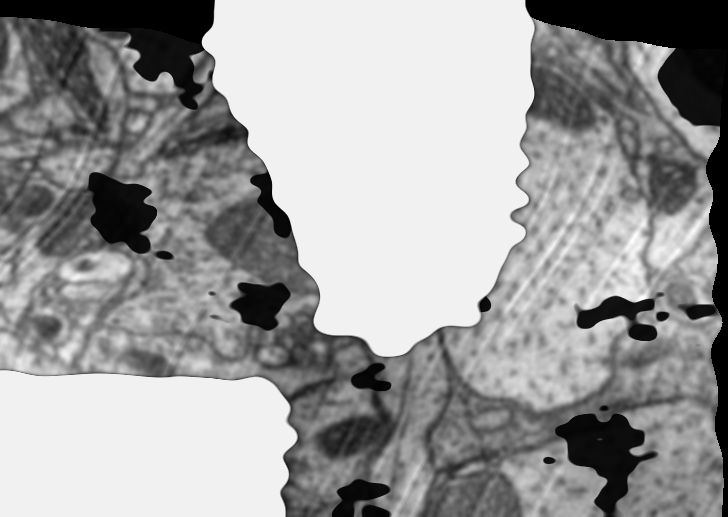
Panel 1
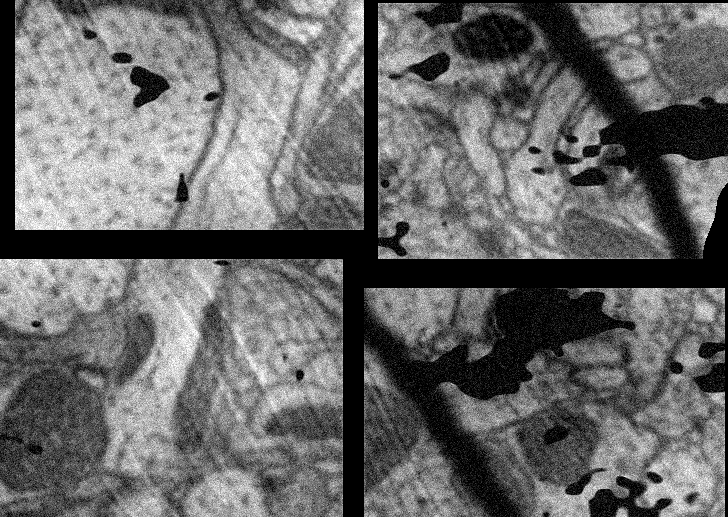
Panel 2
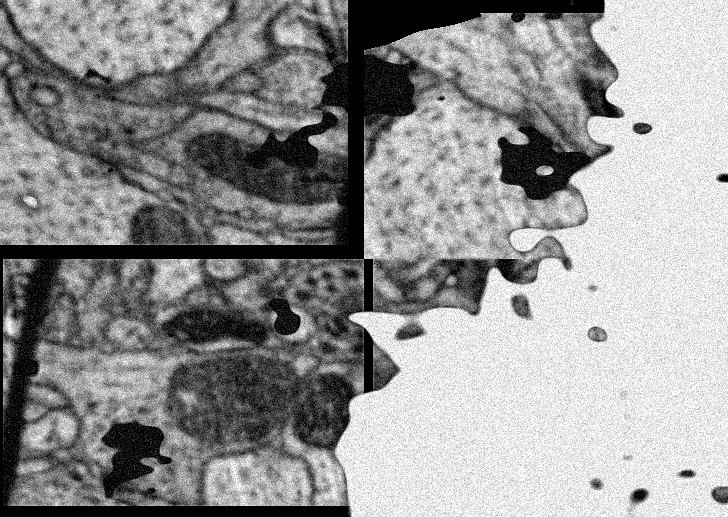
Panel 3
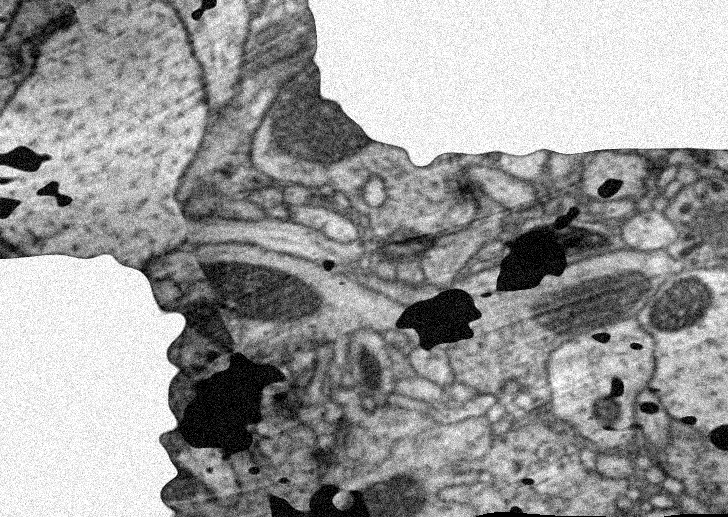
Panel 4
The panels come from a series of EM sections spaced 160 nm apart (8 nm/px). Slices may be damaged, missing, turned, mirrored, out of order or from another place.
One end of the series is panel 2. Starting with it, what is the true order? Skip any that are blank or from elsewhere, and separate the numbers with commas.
2, 1, 4, 3

